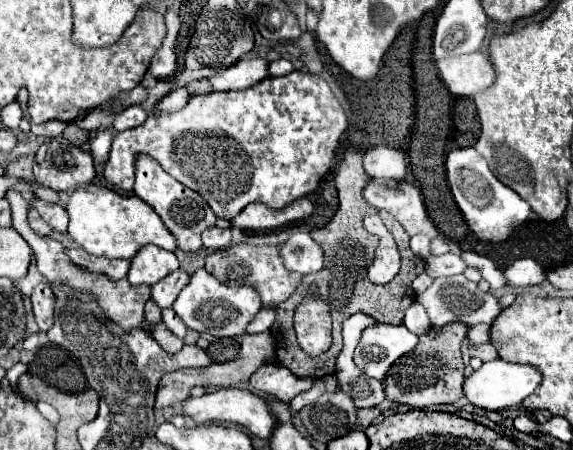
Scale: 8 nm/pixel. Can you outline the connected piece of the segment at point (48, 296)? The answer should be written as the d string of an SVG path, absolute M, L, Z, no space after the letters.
M40 283L30 299L40 331L48 331L54 325L54 305L56 305L56 295L52 287L48 283Z

